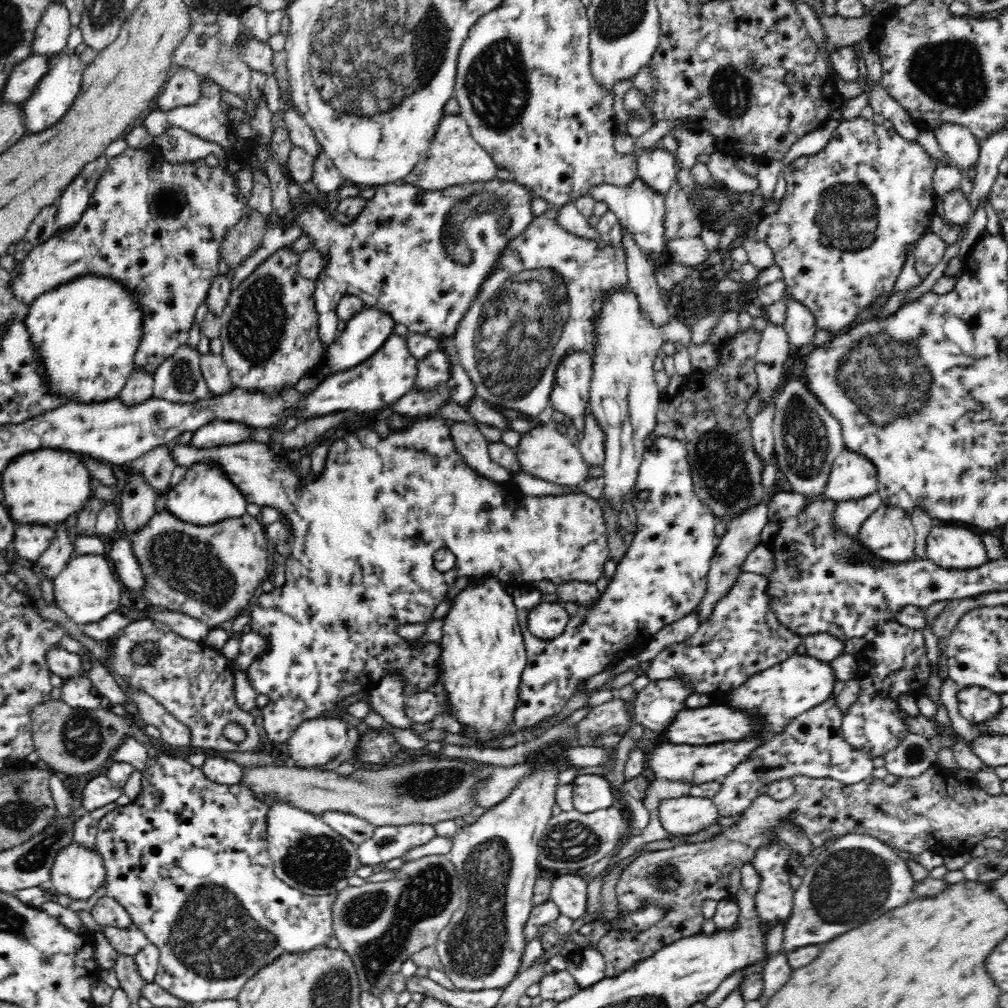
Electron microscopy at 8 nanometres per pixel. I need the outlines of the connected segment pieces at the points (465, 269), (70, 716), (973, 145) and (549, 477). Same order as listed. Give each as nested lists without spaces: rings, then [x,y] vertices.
[[[289,175],[286,189],[288,189],[288,196],[290,197],[290,219],[300,227],[300,231],[302,231],[300,235],[308,237],[310,248],[314,249],[314,251],[318,251],[320,256],[322,256],[322,260],[325,260],[320,274],[318,274],[314,280],[314,301],[319,315],[320,341],[322,341],[322,345],[326,348],[332,345],[332,342],[335,342],[338,338],[337,324],[339,319],[337,318],[335,309],[340,298],[346,297],[346,295],[359,297],[366,306],[384,311],[384,313],[387,313],[397,324],[406,326],[407,330],[412,334],[421,333],[426,337],[436,339],[453,337],[458,324],[462,321],[462,318],[465,318],[469,307],[477,298],[476,292],[478,292],[478,288],[480,288],[480,282],[492,272],[492,268],[494,268],[494,264],[496,264],[496,260],[498,260],[502,248],[506,246],[506,242],[520,236],[520,234],[528,228],[528,224],[532,222],[533,218],[532,212],[530,211],[532,193],[529,194],[528,191],[526,191],[526,187],[517,183],[515,180],[503,182],[500,181],[498,177],[488,182],[447,186],[442,190],[424,190],[404,182],[378,185],[376,186],[376,193],[374,196],[368,196],[368,198],[366,198],[366,206],[362,208],[362,212],[357,214],[348,224],[343,224],[341,221],[336,220],[334,217],[336,209],[330,210],[326,203],[307,200],[308,194],[302,189],[302,186],[292,180]]]
[[[62,699],[37,704],[30,716],[35,750],[40,755],[40,761],[52,773],[62,777],[88,774],[98,769],[103,771],[111,762],[115,750],[127,738],[126,734],[138,734],[138,726],[128,724],[126,718],[109,709],[74,709]]]
[[[944,123],[938,125],[934,130],[936,140],[940,149],[946,155],[946,162],[954,167],[965,170],[968,173],[976,168],[979,160],[981,145],[980,141],[970,132],[968,127]]]
[[[553,425],[534,427],[522,434],[516,448],[517,471],[528,473],[534,478],[562,486],[576,486],[588,476],[588,465],[582,461],[575,440],[560,434]]]

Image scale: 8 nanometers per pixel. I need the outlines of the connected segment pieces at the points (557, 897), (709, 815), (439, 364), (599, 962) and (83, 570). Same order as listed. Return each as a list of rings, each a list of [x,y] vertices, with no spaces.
[[[572,872],[555,875],[553,883],[551,883],[550,900],[556,903],[560,915],[575,922],[587,914],[586,887],[587,881],[572,875]]]
[[[682,796],[678,800],[662,800],[660,804],[662,827],[670,834],[686,836],[702,832],[718,824],[722,817],[710,798]]]
[[[442,351],[428,352],[425,358],[417,360],[417,378],[414,391],[431,391],[449,380],[451,366],[448,355]]]
[[[584,949],[567,956],[566,970],[584,989],[604,978],[606,963],[603,954],[597,949]]]
[[[87,553],[75,554],[64,570],[53,579],[55,604],[62,609],[71,622],[78,625],[102,620],[111,612],[122,610],[120,598],[124,585],[118,580],[112,562],[104,555]]]

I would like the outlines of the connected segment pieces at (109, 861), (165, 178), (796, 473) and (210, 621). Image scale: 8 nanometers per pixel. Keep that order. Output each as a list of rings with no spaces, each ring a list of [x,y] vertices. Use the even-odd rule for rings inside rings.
[[[160,750],[158,754],[146,758],[146,768],[140,772],[141,792],[129,805],[117,806],[112,812],[100,818],[98,832],[95,834],[96,849],[104,859],[106,867],[106,896],[120,903],[130,914],[135,928],[148,937],[150,943],[159,950],[159,965],[154,983],[161,986],[172,996],[186,1004],[196,1004],[206,1000],[222,1000],[236,998],[240,989],[262,967],[268,966],[278,957],[288,953],[305,953],[316,947],[326,947],[334,933],[334,915],[332,905],[337,893],[310,896],[296,890],[281,881],[273,871],[273,861],[268,853],[270,850],[267,835],[267,816],[269,807],[246,787],[240,784],[218,784],[210,781],[200,767],[196,767],[177,755]]]
[[[126,147],[124,152],[118,154],[118,156],[112,156],[108,159],[106,170],[104,174],[98,180],[94,192],[90,198],[90,204],[84,211],[81,221],[72,228],[66,229],[63,233],[58,235],[54,234],[46,242],[33,247],[33,249],[25,256],[21,263],[20,268],[17,268],[8,282],[8,291],[15,296],[17,300],[24,303],[31,304],[38,296],[60,286],[70,282],[72,278],[76,276],[84,276],[84,274],[97,274],[98,276],[109,276],[110,278],[116,278],[120,284],[125,284],[127,288],[138,297],[138,301],[142,303],[142,311],[144,311],[144,338],[140,342],[141,346],[138,346],[138,352],[134,357],[134,365],[136,369],[146,369],[148,373],[154,374],[156,368],[167,360],[168,356],[172,356],[176,350],[188,343],[188,336],[192,324],[195,322],[196,310],[201,304],[207,302],[208,288],[214,280],[214,276],[218,276],[218,258],[220,254],[220,242],[226,234],[226,228],[230,228],[232,224],[236,224],[242,216],[242,210],[247,208],[247,203],[238,195],[236,191],[236,184],[232,179],[232,172],[225,171],[218,165],[215,168],[209,168],[204,163],[203,159],[194,161],[193,163],[182,163],[177,165],[170,165],[168,161],[164,161],[162,153],[158,152],[158,149],[150,149],[148,152],[142,149],[134,149]]]
[[[801,380],[788,382],[775,400],[773,424],[774,464],[786,476],[791,490],[806,497],[820,496],[827,485],[832,463],[845,451],[841,424],[806,389]]]
[[[166,510],[156,513],[148,526],[138,531],[130,540],[135,557],[148,581],[148,588],[142,594],[134,592],[134,595],[150,602],[154,609],[182,612],[211,628],[228,625],[248,608],[248,601],[253,600],[254,592],[257,592],[258,586],[269,576],[267,539],[260,519],[248,513],[204,526],[194,526],[176,519]]]

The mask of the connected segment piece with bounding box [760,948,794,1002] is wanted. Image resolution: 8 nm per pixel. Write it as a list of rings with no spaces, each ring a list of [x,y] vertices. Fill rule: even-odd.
[[[781,948],[777,952],[770,953],[766,958],[762,970],[765,988],[760,998],[762,1002],[768,1000],[772,994],[776,994],[778,989],[790,980],[794,968],[791,967],[787,954],[788,952]]]

